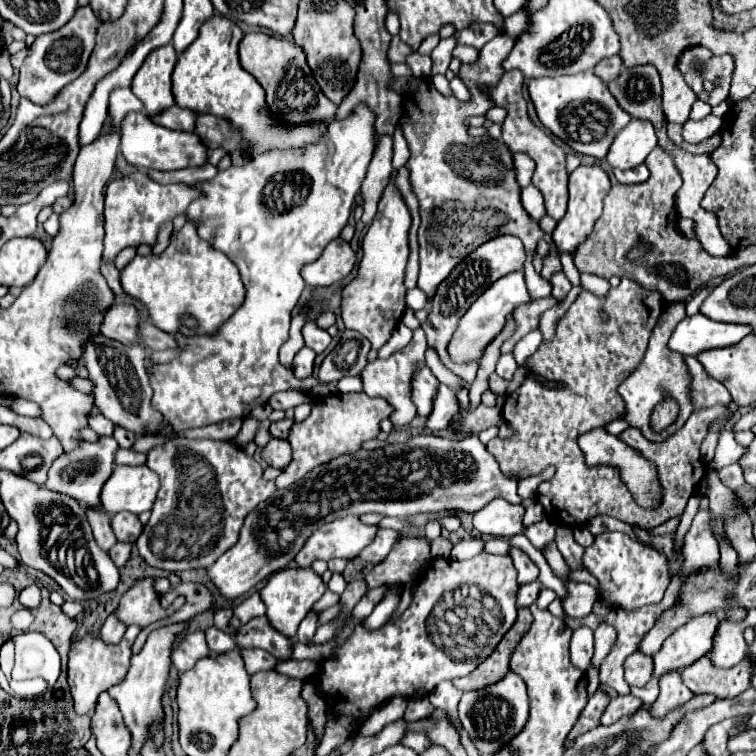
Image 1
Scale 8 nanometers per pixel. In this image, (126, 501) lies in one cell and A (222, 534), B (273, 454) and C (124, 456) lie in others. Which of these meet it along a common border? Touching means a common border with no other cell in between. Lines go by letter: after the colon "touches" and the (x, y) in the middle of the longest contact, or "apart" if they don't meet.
A: touches (159, 484)
B: apart
C: touches (129, 465)

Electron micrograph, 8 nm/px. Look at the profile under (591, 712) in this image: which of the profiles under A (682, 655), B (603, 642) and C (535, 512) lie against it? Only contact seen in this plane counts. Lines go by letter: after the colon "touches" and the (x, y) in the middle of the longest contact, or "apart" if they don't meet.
A: apart
B: apart
C: apart

